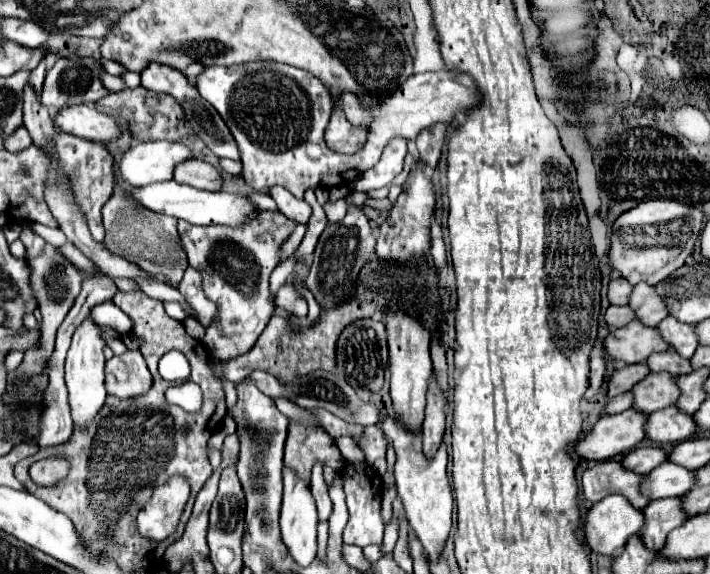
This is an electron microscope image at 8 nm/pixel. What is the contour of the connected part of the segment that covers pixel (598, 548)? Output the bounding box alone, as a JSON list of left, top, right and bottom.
[583,495,643,557]

